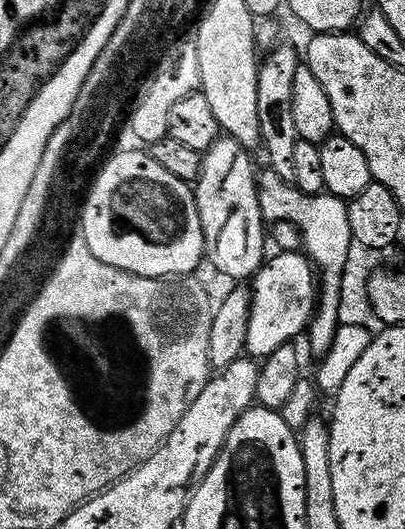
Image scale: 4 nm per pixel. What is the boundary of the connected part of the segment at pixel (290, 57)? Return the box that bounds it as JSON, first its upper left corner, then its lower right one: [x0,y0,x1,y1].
[257,43,300,182]

